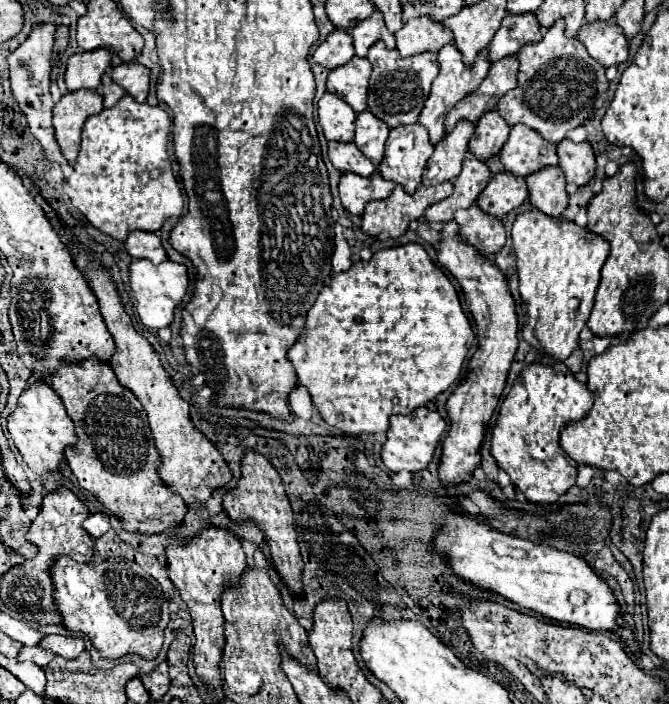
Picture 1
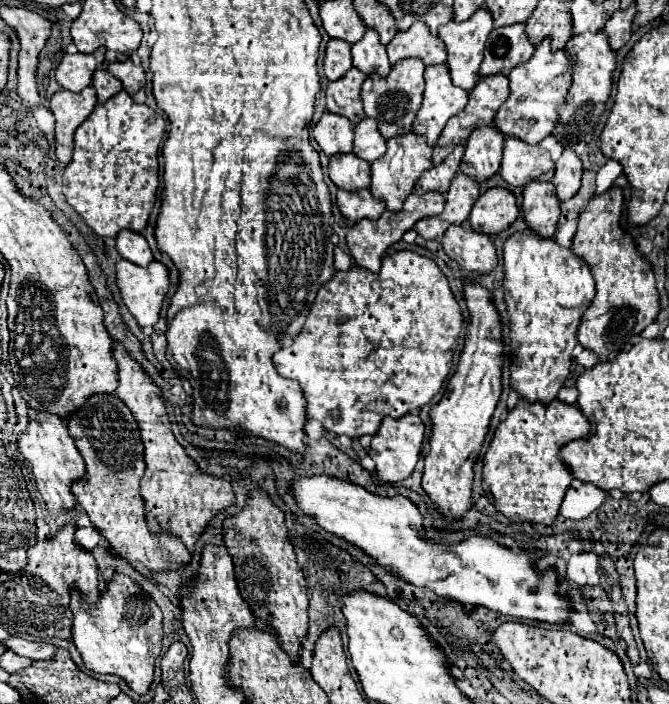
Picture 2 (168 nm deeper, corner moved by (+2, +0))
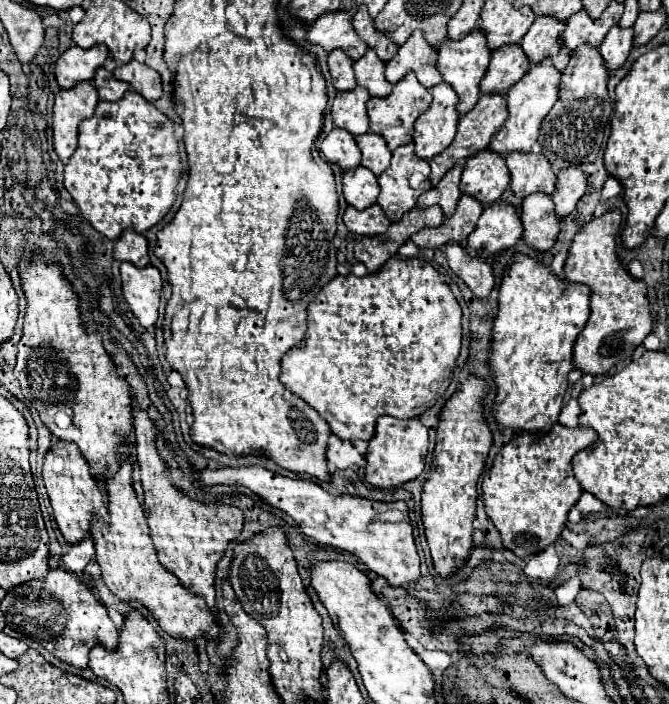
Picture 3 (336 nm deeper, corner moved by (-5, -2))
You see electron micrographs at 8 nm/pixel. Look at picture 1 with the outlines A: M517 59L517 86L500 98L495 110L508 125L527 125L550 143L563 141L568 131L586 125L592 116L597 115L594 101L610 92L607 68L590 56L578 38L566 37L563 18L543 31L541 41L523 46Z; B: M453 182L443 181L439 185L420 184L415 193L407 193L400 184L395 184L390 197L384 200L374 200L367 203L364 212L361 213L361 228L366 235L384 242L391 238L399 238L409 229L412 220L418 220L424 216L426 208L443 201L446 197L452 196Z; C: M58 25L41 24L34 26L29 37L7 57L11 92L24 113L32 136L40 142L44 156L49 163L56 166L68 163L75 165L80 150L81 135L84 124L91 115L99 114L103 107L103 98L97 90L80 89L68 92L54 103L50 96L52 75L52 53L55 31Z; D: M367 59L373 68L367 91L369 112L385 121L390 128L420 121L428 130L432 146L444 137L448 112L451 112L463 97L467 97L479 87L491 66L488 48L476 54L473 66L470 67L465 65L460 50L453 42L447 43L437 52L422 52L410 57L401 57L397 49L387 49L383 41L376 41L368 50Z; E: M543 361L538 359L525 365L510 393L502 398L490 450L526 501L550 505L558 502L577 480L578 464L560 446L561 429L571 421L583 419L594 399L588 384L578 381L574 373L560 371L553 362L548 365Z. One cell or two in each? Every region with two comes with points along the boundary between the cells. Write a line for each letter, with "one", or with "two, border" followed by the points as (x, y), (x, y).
A: one
B: one
C: two, border (55, 103), (52, 110), (53, 135), (59, 151), (68, 162)
D: two, border (437, 52), (438, 74), (433, 79), (427, 97), (423, 102), (420, 120)
E: one

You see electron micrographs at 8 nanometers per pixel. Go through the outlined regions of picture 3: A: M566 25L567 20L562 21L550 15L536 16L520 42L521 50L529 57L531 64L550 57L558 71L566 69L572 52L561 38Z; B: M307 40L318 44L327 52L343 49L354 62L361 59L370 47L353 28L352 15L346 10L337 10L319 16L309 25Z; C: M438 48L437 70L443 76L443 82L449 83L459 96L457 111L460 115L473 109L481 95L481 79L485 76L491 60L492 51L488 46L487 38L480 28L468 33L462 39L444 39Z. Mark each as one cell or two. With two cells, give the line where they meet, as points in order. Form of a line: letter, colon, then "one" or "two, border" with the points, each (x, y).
A: one
B: one
C: one

